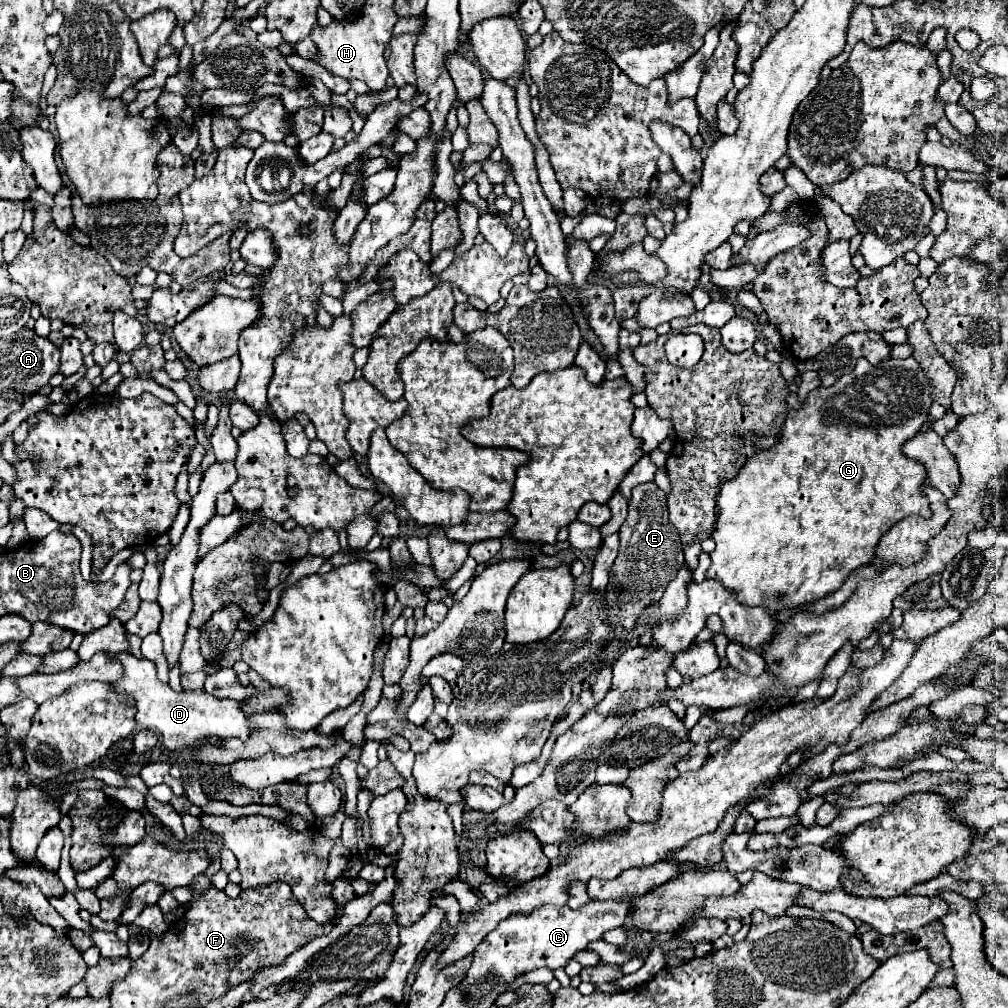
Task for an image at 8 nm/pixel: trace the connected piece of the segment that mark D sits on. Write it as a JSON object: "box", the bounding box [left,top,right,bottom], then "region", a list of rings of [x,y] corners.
{"box":[110,653,250,751],"region":[[[110,653],[110,659],[122,663],[124,675],[116,683],[112,683],[112,691],[118,695],[124,695],[126,699],[132,701],[134,697],[134,707],[136,707],[136,721],[142,729],[152,729],[162,735],[162,741],[166,749],[176,751],[182,747],[192,747],[198,741],[218,737],[218,739],[228,739],[228,737],[238,737],[246,739],[250,731],[250,721],[242,713],[240,703],[232,699],[216,699],[208,693],[176,693],[170,689],[170,685],[162,683],[156,677],[156,665],[148,659],[138,659],[128,653]]]}

